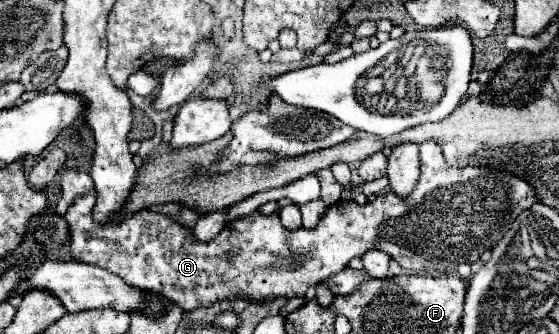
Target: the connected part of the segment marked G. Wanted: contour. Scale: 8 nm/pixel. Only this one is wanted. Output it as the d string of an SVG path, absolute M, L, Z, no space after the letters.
M432 141L420 145L420 171L420 181L406 199L400 199L390 191L386 195L378 195L366 205L358 205L354 201L338 201L328 207L326 215L314 231L306 231L302 227L296 231L288 231L282 227L278 213L264 215L260 211L254 211L252 215L230 221L220 231L220 235L216 235L208 243L196 241L192 229L176 223L176 219L172 219L170 215L150 209L140 209L138 213L122 219L122 223L118 225L96 225L92 221L96 193L92 191L84 197L78 197L66 213L72 235L70 253L72 261L108 269L114 275L122 277L126 283L140 289L154 289L156 293L180 305L184 311L192 311L200 305L210 305L214 301L234 297L248 297L250 301L270 301L276 297L290 299L296 295L304 295L308 287L318 285L320 281L342 271L350 259L362 257L368 249L380 249L388 253L404 269L452 275L462 263L476 263L484 251L492 249L502 239L502 235L510 229L514 217L518 217L524 209L538 201L534 187L530 187L530 183L518 179L516 175L494 171L488 167L448 167L442 159L442 151Z

